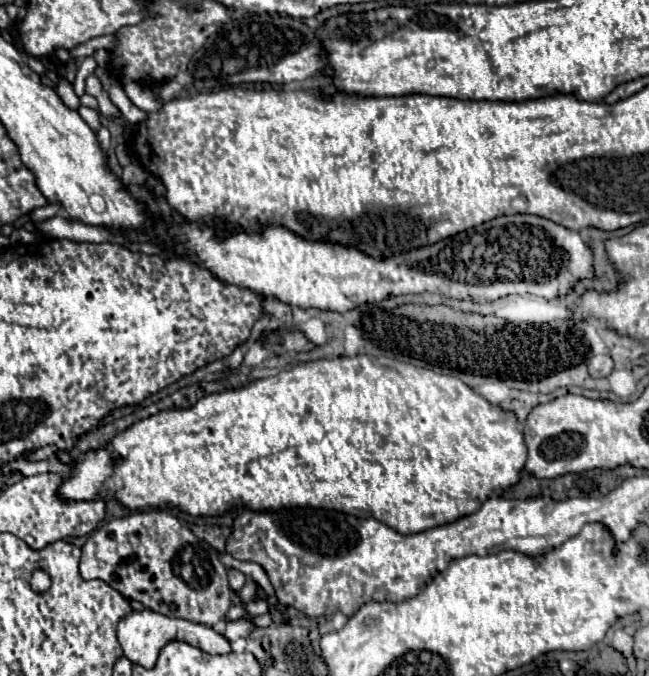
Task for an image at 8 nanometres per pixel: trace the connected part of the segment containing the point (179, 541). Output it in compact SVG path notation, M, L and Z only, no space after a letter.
M170 511L134 513L104 523L100 529L94 531L94 535L90 535L90 539L82 547L80 575L86 581L102 579L112 589L122 593L126 599L140 601L142 605L156 613L162 613L166 617L188 619L192 623L202 623L210 627L222 621L228 607L232 605L232 589L228 585L226 567L220 563L218 551L206 541L198 539Z

